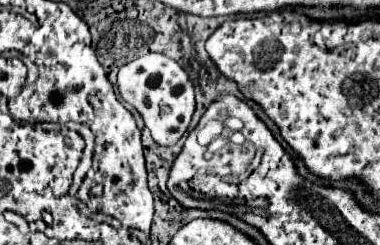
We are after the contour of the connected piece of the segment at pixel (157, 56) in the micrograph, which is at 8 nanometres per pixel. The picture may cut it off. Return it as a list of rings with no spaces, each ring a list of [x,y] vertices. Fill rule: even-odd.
[[[147,53],[121,67],[117,88],[123,100],[140,113],[155,143],[175,145],[183,137],[195,111],[195,89],[189,75],[175,59],[163,53]]]

